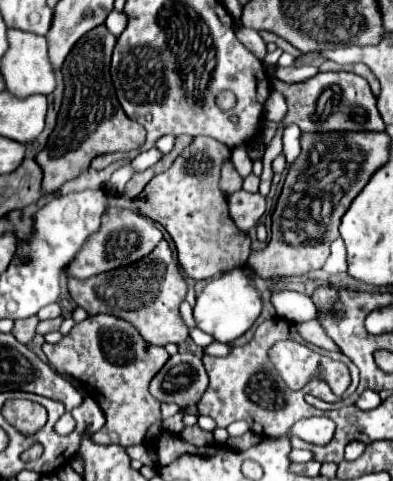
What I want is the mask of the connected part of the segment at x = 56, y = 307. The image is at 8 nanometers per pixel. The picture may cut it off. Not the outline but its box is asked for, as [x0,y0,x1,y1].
[37,303,63,321]

